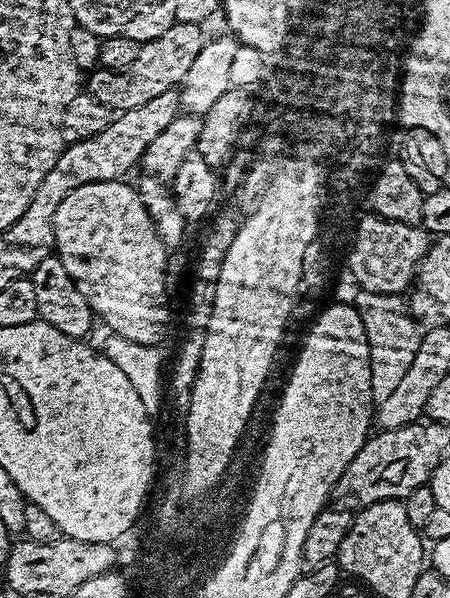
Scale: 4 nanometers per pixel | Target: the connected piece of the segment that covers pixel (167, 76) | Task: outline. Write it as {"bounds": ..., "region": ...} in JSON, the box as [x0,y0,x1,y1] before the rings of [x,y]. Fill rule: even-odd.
{"bounds":[87,22,206,112],"region":[[[174,22],[166,33],[140,44],[137,60],[121,71],[105,71],[97,69],[87,76],[87,94],[98,97],[98,101],[111,103],[119,112],[129,111],[138,105],[146,105],[146,101],[154,101],[154,97],[167,91],[175,91],[183,84],[186,73],[190,73],[190,65],[202,53],[206,42],[205,28],[199,23]]]}

